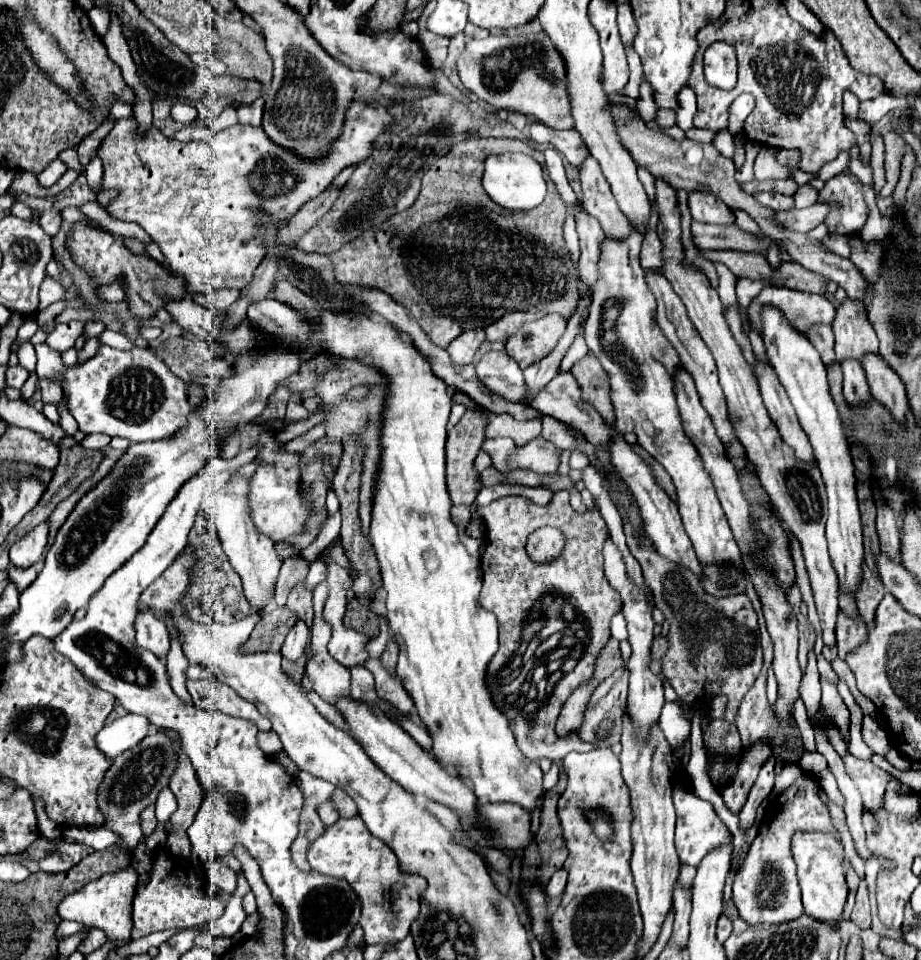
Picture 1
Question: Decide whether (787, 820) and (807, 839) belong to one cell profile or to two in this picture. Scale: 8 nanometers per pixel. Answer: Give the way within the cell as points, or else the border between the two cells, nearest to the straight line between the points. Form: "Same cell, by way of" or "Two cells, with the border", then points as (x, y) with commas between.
Two cells, with the border (804, 913), (801, 889), (797, 878), (793, 853), (791, 852), (791, 838), (797, 830), (822, 830), (830, 832), (840, 839)

